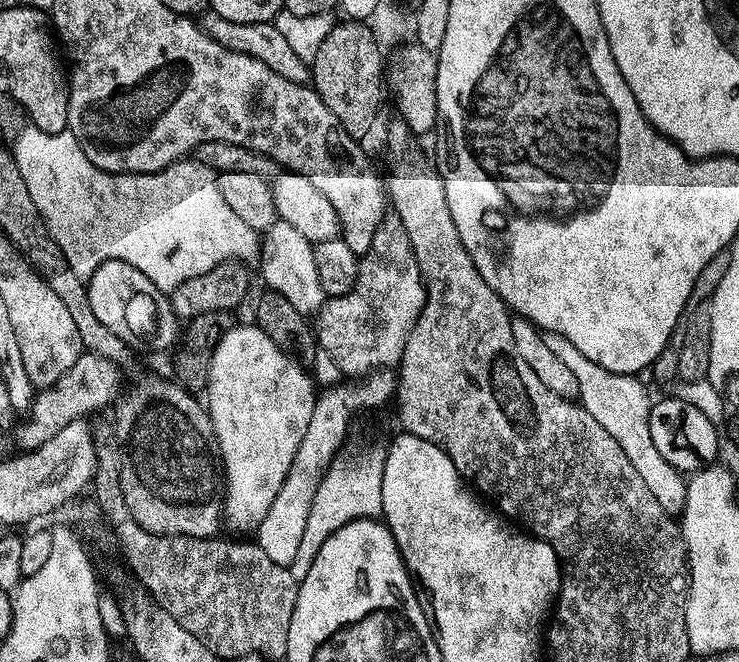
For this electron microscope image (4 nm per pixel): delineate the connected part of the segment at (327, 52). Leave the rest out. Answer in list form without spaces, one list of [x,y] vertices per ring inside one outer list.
[[[351,18],[343,22],[345,24],[333,23],[330,34],[326,34],[322,46],[318,46],[318,54],[310,61],[310,84],[322,102],[326,102],[330,114],[338,118],[346,134],[363,141],[380,112],[380,80],[382,84],[386,76],[386,60],[367,23]]]

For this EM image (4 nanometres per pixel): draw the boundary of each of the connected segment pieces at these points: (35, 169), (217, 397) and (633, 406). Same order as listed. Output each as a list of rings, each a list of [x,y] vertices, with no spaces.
[[[35,126],[22,130],[14,143],[14,155],[34,206],[38,206],[54,242],[58,242],[66,262],[70,262],[70,270],[80,280],[87,282],[102,262],[121,260],[142,270],[154,286],[170,294],[182,282],[198,278],[198,274],[206,274],[206,270],[214,270],[214,266],[227,260],[249,262],[259,257],[261,237],[226,206],[218,191],[217,173],[205,164],[197,164],[195,159],[178,160],[161,172],[103,172],[86,158],[72,132],[65,130],[51,136]]]
[[[248,322],[241,326],[233,326],[218,342],[214,350],[214,358],[210,362],[210,374],[206,389],[206,407],[208,417],[212,419],[216,441],[220,447],[220,456],[224,460],[224,515],[223,523],[228,524],[236,532],[255,533],[262,518],[266,518],[266,510],[278,498],[278,490],[282,490],[282,482],[286,482],[286,474],[294,462],[294,454],[298,454],[298,446],[302,446],[302,437],[306,434],[306,426],[310,422],[310,414],[314,414],[314,406],[318,395],[317,385],[303,363],[295,356],[288,355],[272,341],[255,323]]]
[[[544,332],[543,337],[546,346],[578,381],[579,403],[594,418],[594,422],[598,422],[598,426],[602,426],[606,434],[610,434],[610,438],[614,438],[614,442],[622,446],[622,454],[630,458],[630,466],[638,470],[638,478],[642,478],[650,494],[658,498],[658,506],[662,506],[662,510],[666,510],[669,516],[679,517],[684,510],[688,485],[680,471],[670,466],[670,462],[666,462],[666,458],[658,454],[658,446],[654,446],[654,438],[650,435],[650,410],[653,401],[648,400],[648,392],[639,381],[640,378],[635,375],[620,375],[591,362],[590,358],[582,354],[582,350],[578,350],[578,346],[574,346],[574,342],[570,342],[570,338],[562,338],[557,332]]]

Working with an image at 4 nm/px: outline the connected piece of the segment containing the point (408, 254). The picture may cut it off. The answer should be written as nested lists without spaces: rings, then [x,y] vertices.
[[[395,214],[385,215],[384,220],[379,226],[376,227],[376,233],[372,239],[372,249],[366,253],[363,253],[362,259],[359,261],[356,270],[356,281],[354,286],[346,294],[341,296],[333,296],[325,299],[324,304],[320,307],[320,311],[314,320],[314,336],[318,341],[319,347],[322,349],[323,355],[334,358],[334,362],[339,366],[341,373],[345,377],[348,376],[360,376],[356,378],[364,378],[369,374],[378,372],[381,370],[392,370],[399,365],[400,361],[404,358],[404,347],[408,341],[408,335],[410,330],[414,326],[414,322],[420,316],[420,311],[424,305],[424,278],[420,273],[420,267],[418,262],[414,258],[414,250],[410,246],[410,238],[406,234],[406,230],[402,226],[402,222]]]

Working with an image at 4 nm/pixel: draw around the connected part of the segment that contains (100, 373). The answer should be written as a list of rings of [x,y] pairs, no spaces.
[[[85,350],[70,366],[70,370],[54,386],[39,389],[35,393],[35,400],[32,409],[27,414],[24,425],[20,429],[17,427],[16,440],[24,450],[40,450],[43,444],[51,445],[56,439],[56,435],[64,426],[70,426],[70,422],[83,420],[91,417],[91,412],[96,412],[99,408],[104,408],[108,403],[121,395],[120,388],[120,368],[121,365],[114,360],[108,360],[96,352]]]

